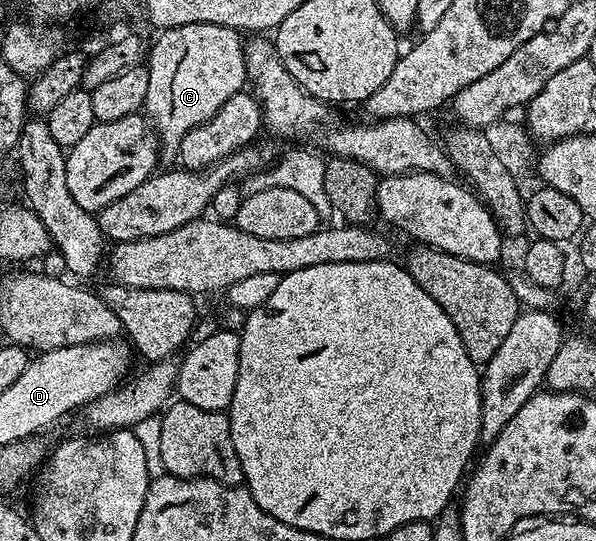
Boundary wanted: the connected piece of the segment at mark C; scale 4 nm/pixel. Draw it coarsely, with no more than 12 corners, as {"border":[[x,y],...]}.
{"border":[[183,24],[147,50],[160,153],[246,89],[242,31]]}

